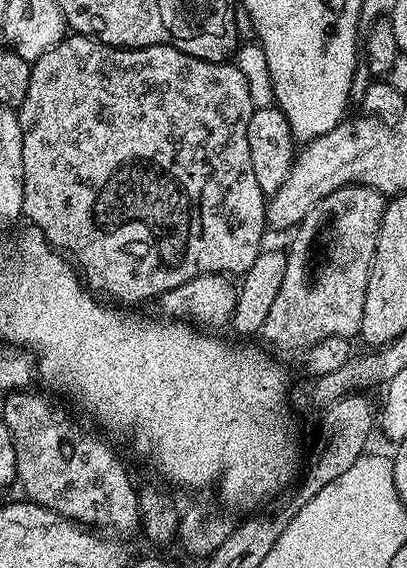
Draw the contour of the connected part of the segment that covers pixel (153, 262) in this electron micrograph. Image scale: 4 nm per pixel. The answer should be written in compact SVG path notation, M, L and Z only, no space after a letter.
M66 35L62 37L59 44L51 47L43 55L39 55L37 61L32 62L30 71L30 83L27 85L26 97L21 101L17 121L21 124L21 134L23 135L23 207L21 208L24 220L29 220L34 230L44 233L45 240L49 242L54 250L60 251L76 268L83 278L84 284L88 286L94 294L108 299L113 303L120 303L125 307L133 307L136 301L145 301L148 297L160 298L163 293L170 293L175 287L187 283L191 279L203 276L205 273L223 273L226 275L244 275L255 259L262 253L263 244L261 236L267 233L265 223L265 207L267 204L267 194L259 187L259 179L255 179L255 167L251 167L251 147L247 143L247 123L251 123L251 115L255 108L253 93L249 90L249 81L245 78L245 73L241 69L236 69L233 63L222 63L220 61L204 61L198 57L187 55L170 45L149 45L146 49L118 49L116 45L105 45L101 41L94 41L92 37L82 37L80 35Z

